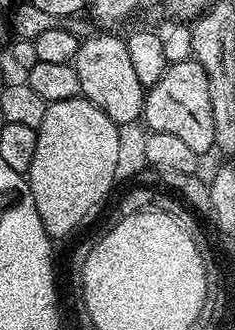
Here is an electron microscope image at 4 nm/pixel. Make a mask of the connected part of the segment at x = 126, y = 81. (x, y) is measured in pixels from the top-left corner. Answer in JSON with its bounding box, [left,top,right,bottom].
[72,32,147,128]

